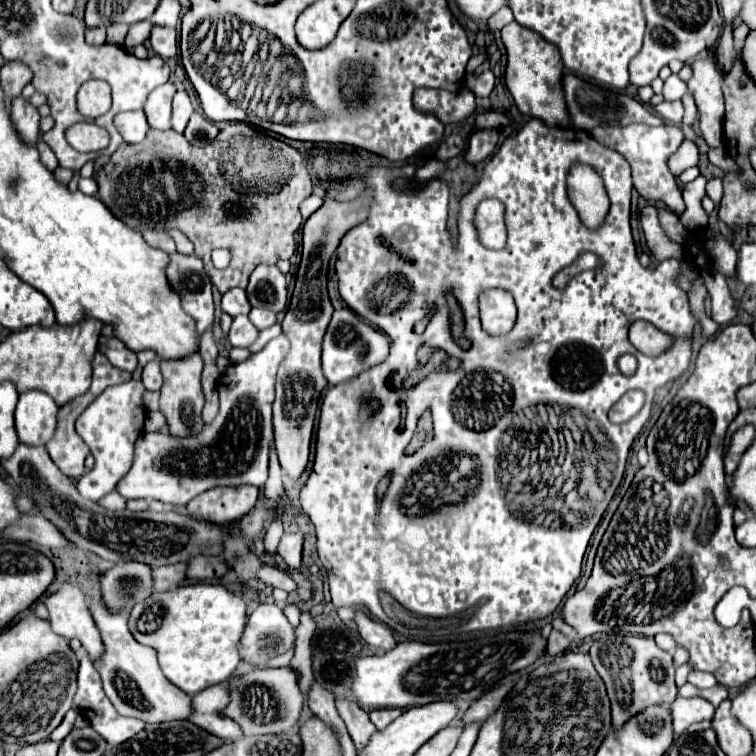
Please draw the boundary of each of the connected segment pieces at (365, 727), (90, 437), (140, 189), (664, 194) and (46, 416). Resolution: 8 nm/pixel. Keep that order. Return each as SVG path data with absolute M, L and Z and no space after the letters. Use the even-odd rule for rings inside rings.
M336 701L336 709L338 709L342 721L346 723L348 733L350 733L350 737L352 737L356 749L362 751L362 749L368 745L368 741L370 741L370 737L374 735L374 731L376 731L376 727L374 727L374 723L370 721L368 713L362 711L362 709L360 709L356 703L352 703L352 701Z
M128 381L122 385L108 387L98 399L78 417L76 421L76 433L84 439L84 443L90 447L96 465L92 471L84 473L80 481L76 483L76 489L82 497L90 501L100 501L110 491L114 491L114 485L126 475L126 471L132 465L132 453L134 453L134 441L144 431L146 421L146 409L142 403L144 385L142 381Z
M230 121L230 123L226 123L226 127L222 127L222 131L218 133L218 137L210 143L210 145L206 145L206 147L194 147L194 145L190 145L188 141L186 141L186 137L184 135L180 135L180 133L176 133L174 129L168 129L168 131L156 131L156 129L150 129L148 131L148 135L146 135L146 139L140 143L140 145L130 145L130 143L122 143L120 145L120 149L110 157L110 161L104 165L104 167L100 167L98 171L96 171L96 175L94 175L94 179L98 181L98 195L100 195L100 199L102 199L102 203L120 219L120 221L124 221L128 227L132 227L132 229L136 229L136 231L144 231L144 229L180 229L192 243L194 243L194 247L196 247L196 255L198 257L202 257L202 261L204 261L204 265L206 265L206 273L208 273L208 277L210 277L210 281L212 281L212 285L216 285L218 287L218 291L220 293L226 293L228 289L232 289L232 287L246 287L248 285L248 277L250 277L250 273L254 271L254 267L256 265L260 265L260 263L270 263L270 265L274 265L274 263L278 263L280 259L290 259L292 257L292 253L294 253L294 249L296 249L296 239L294 239L294 233L300 229L300 225L302 225L302 215L300 215L300 203L306 199L306 197L310 197L310 193L312 193L312 181L310 181L310 175L308 175L308 171L306 171L306 167L304 167L304 163L302 163L302 155L294 149L294 147L290 147L288 143L284 143L284 141L280 141L280 139L276 139L276 137L270 137L268 133L264 133L264 131L260 131L260 129L256 129L256 127L252 127L252 125L248 125L248 123L244 123L244 121ZM212 249L228 249L230 251L230 255L232 255L232 261L230 261L230 265L224 269L224 271L218 271L214 265L212 265L212 261L210 261L210 253L212 253Z
M628 125L628 127L606 127L606 129L594 129L592 135L600 141L604 141L610 149L624 155L624 159L632 167L632 179L634 187L646 201L662 201L668 209L674 213L684 211L682 193L676 185L676 177L668 169L668 159L678 151L678 147L684 141L684 133L680 127L674 125L660 125L660 127L648 127L648 125Z
M38 389L20 393L16 405L16 431L20 443L46 445L56 429L56 401Z

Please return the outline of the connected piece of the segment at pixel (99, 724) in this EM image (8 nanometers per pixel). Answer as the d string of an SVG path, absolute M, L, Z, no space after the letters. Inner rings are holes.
M80 655L80 669L78 669L78 691L74 697L74 705L90 719L90 725L110 743L118 745L144 727L142 721L134 717L120 715L110 699L104 695L102 681L98 671L94 669L88 655Z

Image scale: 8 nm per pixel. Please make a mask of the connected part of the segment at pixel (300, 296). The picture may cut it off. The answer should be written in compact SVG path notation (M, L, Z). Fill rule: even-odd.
M366 189L360 197L352 201L336 201L326 199L324 205L312 213L312 217L304 223L304 243L302 243L302 261L296 275L296 287L292 293L292 301L288 313L282 321L282 329L290 339L292 347L286 359L278 369L276 379L276 399L274 399L274 437L276 451L282 465L282 471L290 479L300 479L306 471L310 459L310 441L312 441L312 423L318 409L318 397L326 387L326 379L320 369L320 349L322 337L332 317L332 303L326 291L326 273L330 257L336 253L340 239L356 225L364 223L372 203L372 189Z

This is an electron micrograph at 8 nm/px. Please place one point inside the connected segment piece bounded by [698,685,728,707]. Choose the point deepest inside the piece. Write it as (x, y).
(716, 695)

